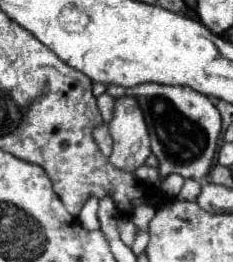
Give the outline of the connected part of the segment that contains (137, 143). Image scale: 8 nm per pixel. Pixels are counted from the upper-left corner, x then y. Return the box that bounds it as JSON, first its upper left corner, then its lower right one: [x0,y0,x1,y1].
[108,98,150,172]

